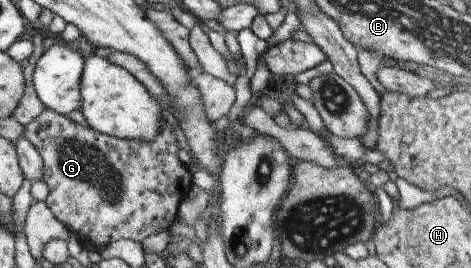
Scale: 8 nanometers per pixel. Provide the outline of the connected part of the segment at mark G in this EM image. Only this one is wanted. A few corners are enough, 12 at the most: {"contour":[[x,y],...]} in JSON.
{"contour":[[44,109],[23,126],[50,212],[87,248],[168,229],[182,142]]}

